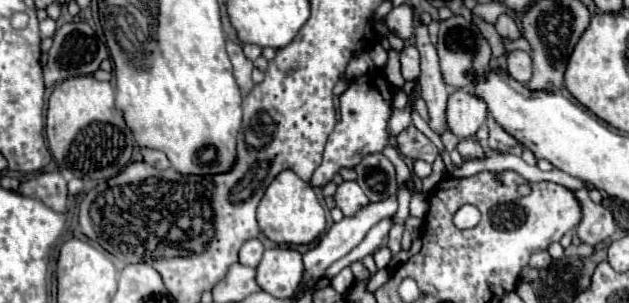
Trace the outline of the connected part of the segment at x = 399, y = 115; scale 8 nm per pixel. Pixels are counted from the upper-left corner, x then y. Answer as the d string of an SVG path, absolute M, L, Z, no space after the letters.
M408 102L408 108L406 108L406 110L394 110L394 114L390 116L388 130L390 130L390 134L392 134L392 136L398 136L404 128L408 128L408 126L412 124L410 108L412 108L412 102Z

